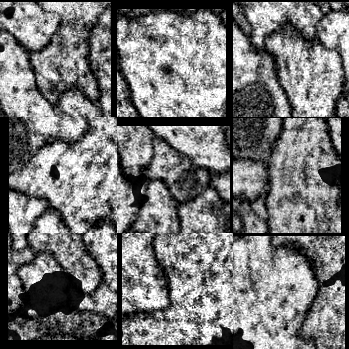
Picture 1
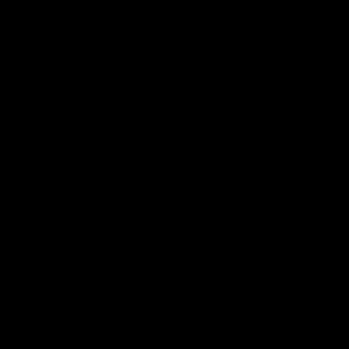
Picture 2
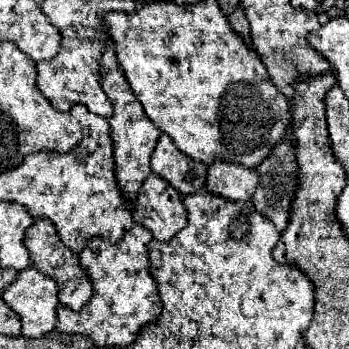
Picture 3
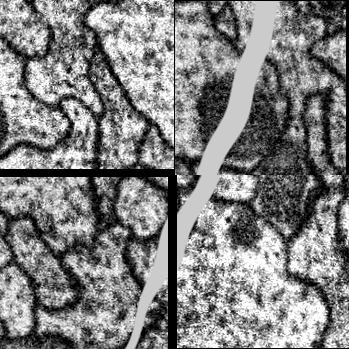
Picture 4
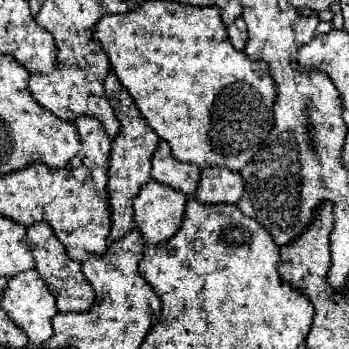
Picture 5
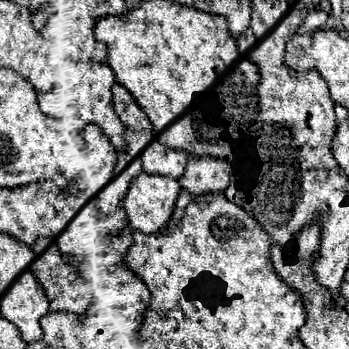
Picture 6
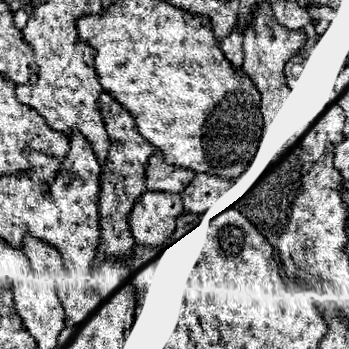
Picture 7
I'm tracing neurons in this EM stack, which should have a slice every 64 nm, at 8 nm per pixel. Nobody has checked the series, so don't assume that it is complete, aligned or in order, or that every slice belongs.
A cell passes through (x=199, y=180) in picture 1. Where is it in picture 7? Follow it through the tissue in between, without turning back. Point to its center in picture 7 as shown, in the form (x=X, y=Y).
(x=162, y=177)

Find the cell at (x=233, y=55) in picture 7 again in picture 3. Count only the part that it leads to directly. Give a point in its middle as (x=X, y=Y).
(x=241, y=26)

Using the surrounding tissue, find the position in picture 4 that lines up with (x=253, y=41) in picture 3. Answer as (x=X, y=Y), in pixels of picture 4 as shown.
(x=241, y=38)

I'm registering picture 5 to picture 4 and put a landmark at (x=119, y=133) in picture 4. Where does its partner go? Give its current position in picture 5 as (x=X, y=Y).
(x=132, y=145)

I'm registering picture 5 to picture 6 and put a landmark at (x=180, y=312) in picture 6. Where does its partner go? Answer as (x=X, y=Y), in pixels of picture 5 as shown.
(x=188, y=323)

